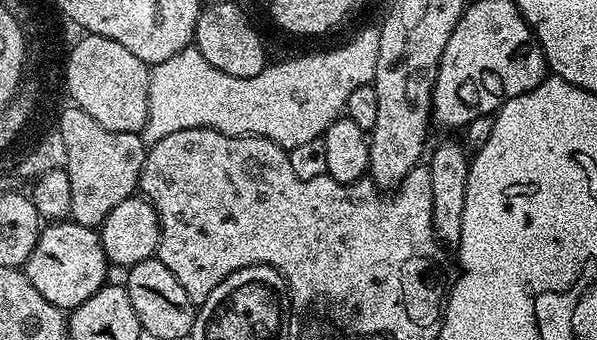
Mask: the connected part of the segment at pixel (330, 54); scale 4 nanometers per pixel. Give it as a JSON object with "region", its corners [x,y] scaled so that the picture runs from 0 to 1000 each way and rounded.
{"region":[[[635,88],[610,91],[598,115],[585,121],[578,138],[558,150],[536,150],[531,162],[503,162],[497,174],[476,174],[471,185],[446,191],[439,215],[425,226],[385,226],[372,203],[358,203],[345,168],[338,168],[327,132],[317,132],[291,168],[260,188],[248,212],[248,341],[238,388],[243,424],[253,426],[298,391],[305,379],[348,374],[374,397],[434,397],[464,421],[467,432],[491,438],[509,432],[541,400],[543,385],[561,350],[571,347],[580,285],[593,262],[615,256],[628,235],[633,179]]]}

